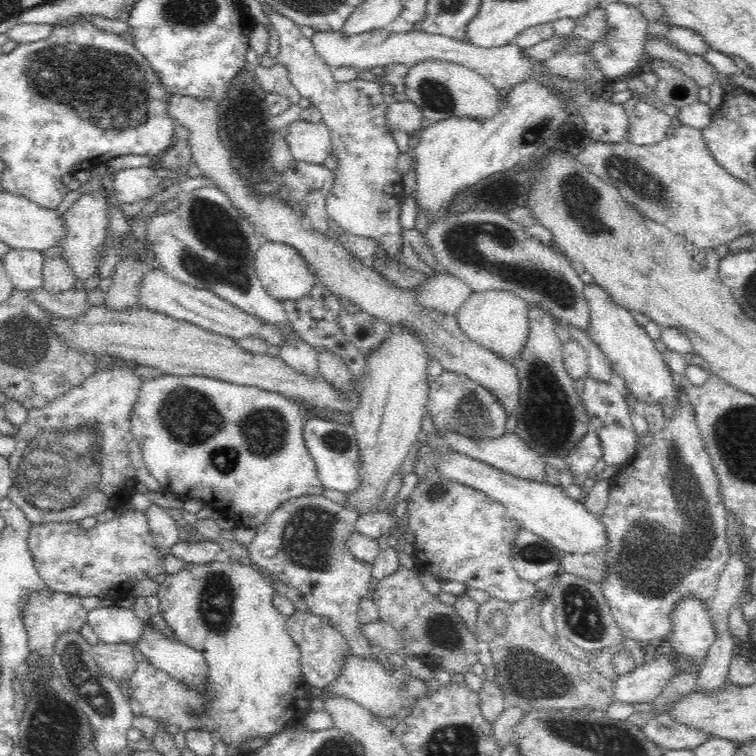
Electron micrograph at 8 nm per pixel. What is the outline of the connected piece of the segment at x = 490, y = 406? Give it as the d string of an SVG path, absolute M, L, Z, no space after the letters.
M444 371L435 381L428 382L429 396L427 398L427 414L430 414L437 432L454 431L465 434L470 438L500 438L507 433L507 414L498 397L490 393L490 390L470 380L463 374Z

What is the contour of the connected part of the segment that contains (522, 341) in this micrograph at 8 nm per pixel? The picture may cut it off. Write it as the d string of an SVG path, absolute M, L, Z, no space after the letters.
M505 291L473 293L455 313L463 334L475 344L512 363L525 350L529 340L529 305L516 294Z

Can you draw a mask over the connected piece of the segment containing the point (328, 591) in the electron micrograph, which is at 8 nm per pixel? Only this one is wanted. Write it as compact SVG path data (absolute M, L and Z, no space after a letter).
M310 495L293 498L281 504L270 516L257 526L252 544L247 546L249 560L258 570L264 570L273 576L274 580L282 580L288 586L294 586L300 594L306 597L307 608L312 614L324 616L330 619L342 636L346 639L351 653L357 657L376 657L380 661L381 656L375 656L370 649L370 642L364 637L364 633L358 629L358 606L362 598L370 595L368 584L372 582L373 564L366 564L353 558L348 551L346 540L356 533L356 520L358 515L342 503L328 500L324 495Z

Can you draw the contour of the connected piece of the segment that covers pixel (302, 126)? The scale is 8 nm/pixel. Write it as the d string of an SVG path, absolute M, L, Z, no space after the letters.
M294 120L284 128L282 137L290 147L293 160L311 167L322 167L324 160L334 153L330 129L322 121Z

